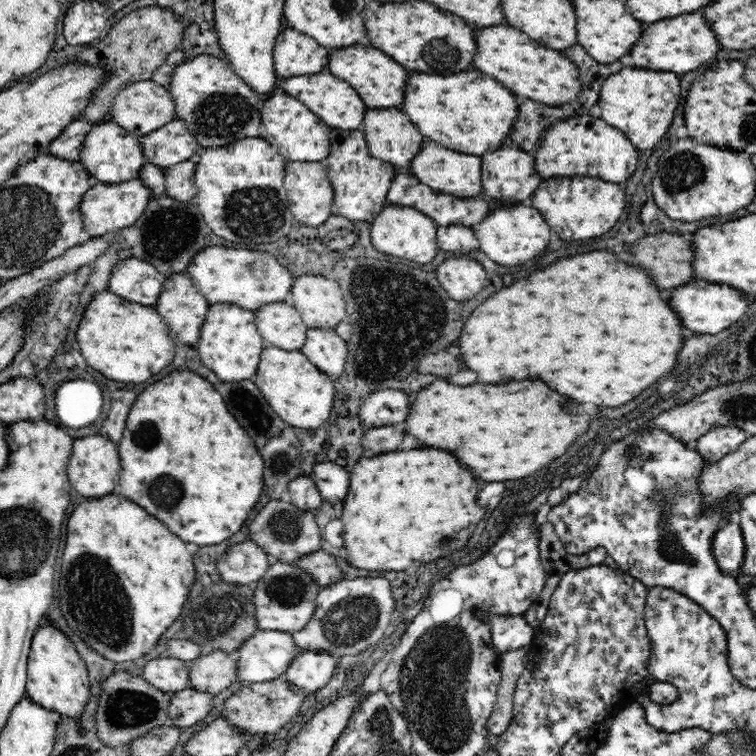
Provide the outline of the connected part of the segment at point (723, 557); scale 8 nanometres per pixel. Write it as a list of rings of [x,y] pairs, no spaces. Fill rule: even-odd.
[[[726,523],[715,532],[714,538],[715,559],[719,567],[725,571],[738,570],[744,562],[746,545],[744,535],[739,524]]]

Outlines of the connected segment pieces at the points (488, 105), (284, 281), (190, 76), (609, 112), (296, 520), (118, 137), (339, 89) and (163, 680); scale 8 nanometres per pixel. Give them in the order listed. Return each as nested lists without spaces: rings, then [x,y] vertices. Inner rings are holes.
[[[464,70],[450,76],[436,76],[436,74],[424,74],[416,72],[406,82],[406,94],[402,102],[404,114],[414,122],[414,126],[424,134],[424,138],[442,144],[444,147],[474,156],[481,156],[484,153],[499,149],[504,140],[509,136],[508,128],[512,128],[516,118],[516,98],[512,92],[508,92],[498,80],[492,80],[490,76],[484,76],[476,70]]]
[[[208,246],[200,250],[192,258],[188,274],[210,304],[230,302],[251,311],[271,301],[289,301],[289,290],[293,284],[290,271],[278,264],[270,254],[226,246]]]
[[[198,55],[176,65],[166,89],[175,102],[176,117],[183,120],[189,133],[194,136],[200,146],[204,148],[221,147],[243,138],[259,136],[260,109],[268,96],[254,92],[240,76],[230,70],[229,64],[222,58]]]
[[[624,68],[618,74],[604,80],[598,104],[602,106],[600,118],[606,124],[622,130],[634,146],[648,150],[654,148],[670,128],[672,116],[678,108],[678,100],[682,100],[682,92],[676,74],[642,68]]]
[[[272,499],[264,505],[257,516],[247,529],[248,539],[254,541],[266,554],[272,554],[276,558],[283,560],[284,563],[292,563],[305,554],[316,552],[321,549],[320,531],[318,530],[319,521],[315,521],[314,512],[302,511],[290,502],[281,499]]]
[[[112,120],[94,124],[81,145],[78,160],[85,166],[89,176],[100,183],[116,184],[139,178],[140,169],[146,163],[139,139],[139,136],[128,132]]]
[[[314,74],[314,76],[291,76],[286,82],[279,84],[288,96],[304,102],[316,116],[320,116],[328,126],[342,128],[342,130],[358,130],[364,120],[364,102],[356,96],[356,90],[344,84],[344,80],[332,74]]]
[[[169,656],[155,658],[145,664],[141,677],[162,692],[178,692],[190,688],[189,662]]]

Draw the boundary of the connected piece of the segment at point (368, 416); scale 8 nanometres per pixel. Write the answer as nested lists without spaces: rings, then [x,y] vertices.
[[[378,390],[364,398],[360,406],[360,420],[362,424],[371,427],[388,426],[404,422],[408,414],[408,400],[406,392],[400,390]]]

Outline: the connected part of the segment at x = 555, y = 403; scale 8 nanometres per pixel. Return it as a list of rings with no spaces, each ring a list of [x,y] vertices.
[[[444,380],[432,382],[428,388],[420,390],[410,414],[406,418],[406,434],[420,440],[422,446],[440,448],[458,458],[462,466],[472,470],[472,474],[486,482],[500,480],[518,480],[524,478],[536,468],[556,460],[566,452],[566,448],[588,428],[590,416],[580,404],[570,402],[568,398],[552,392],[546,384],[522,380],[508,384],[472,384],[472,386],[454,386]]]

